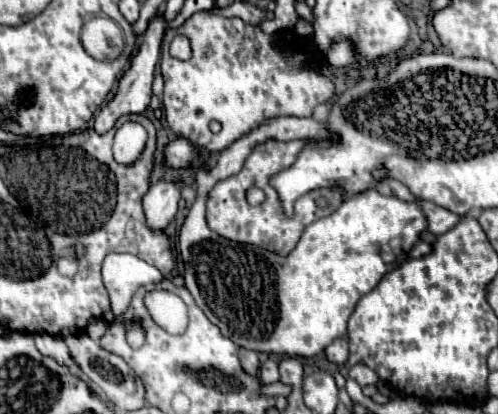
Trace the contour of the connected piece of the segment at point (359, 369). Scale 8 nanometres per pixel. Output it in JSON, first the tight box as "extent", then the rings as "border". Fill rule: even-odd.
{"extent":[349,365,379,387],"border":[[[353,365],[349,369],[349,377],[353,377],[361,387],[365,387],[365,385],[377,385],[377,381],[379,381],[377,373],[373,373],[373,369],[369,369],[367,365]]]}

